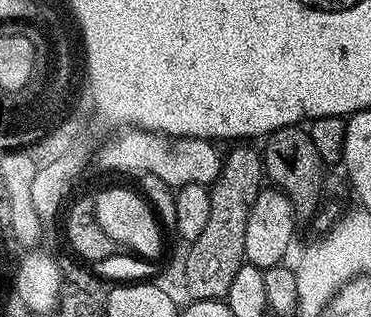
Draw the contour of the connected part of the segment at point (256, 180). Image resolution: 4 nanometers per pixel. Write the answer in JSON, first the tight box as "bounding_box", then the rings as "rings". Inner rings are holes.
{"bounding_box":[186,146,265,301],"rings":[[[232,146],[228,154],[224,156],[222,171],[215,180],[215,184],[210,186],[209,218],[207,224],[194,241],[188,246],[186,264],[187,291],[190,300],[194,301],[215,301],[224,300],[229,291],[229,286],[233,283],[233,277],[244,264],[244,239],[245,228],[248,222],[251,204],[256,201],[256,196],[262,186],[265,174],[263,172],[262,156],[249,147]]]}

